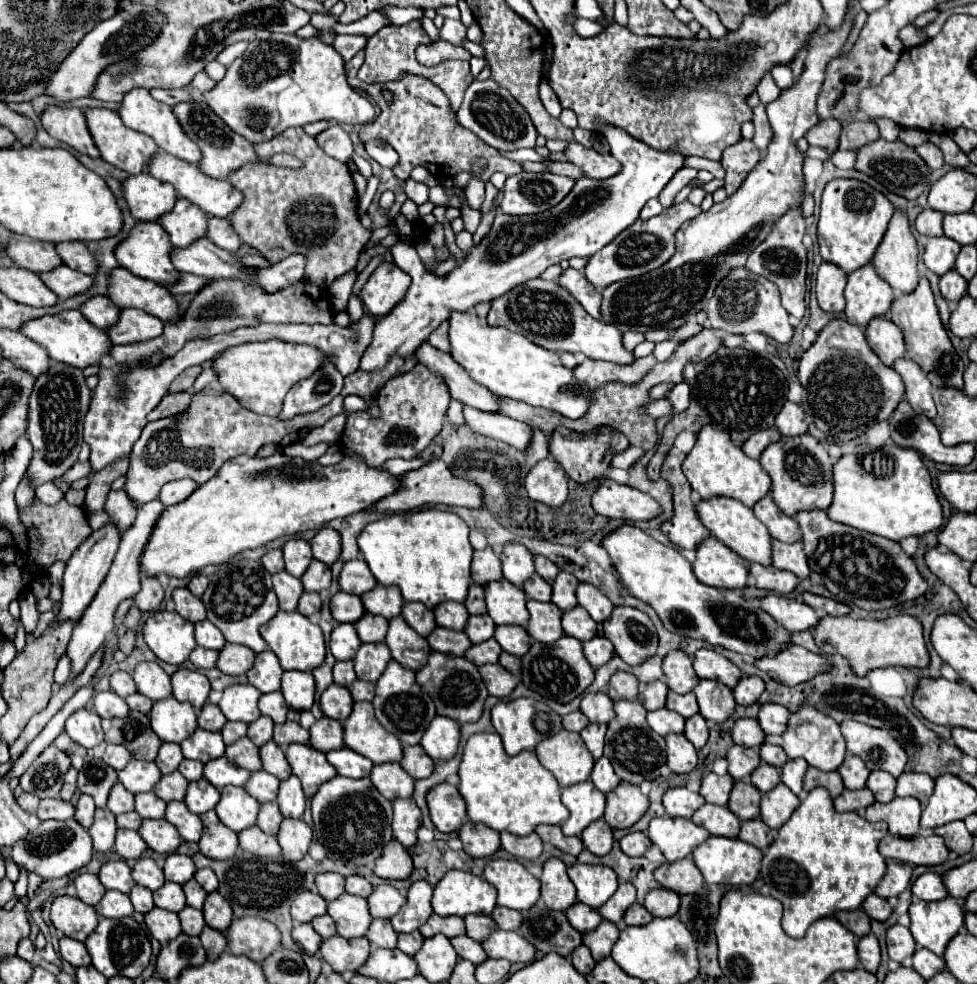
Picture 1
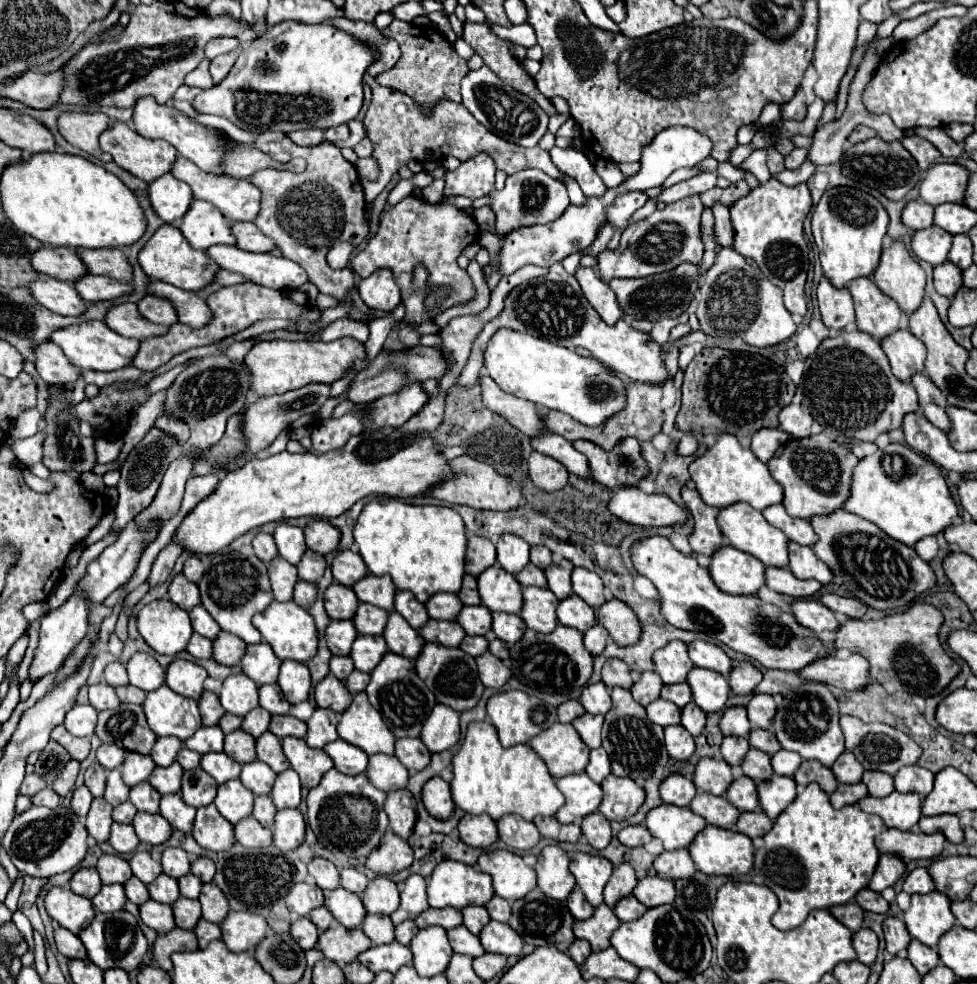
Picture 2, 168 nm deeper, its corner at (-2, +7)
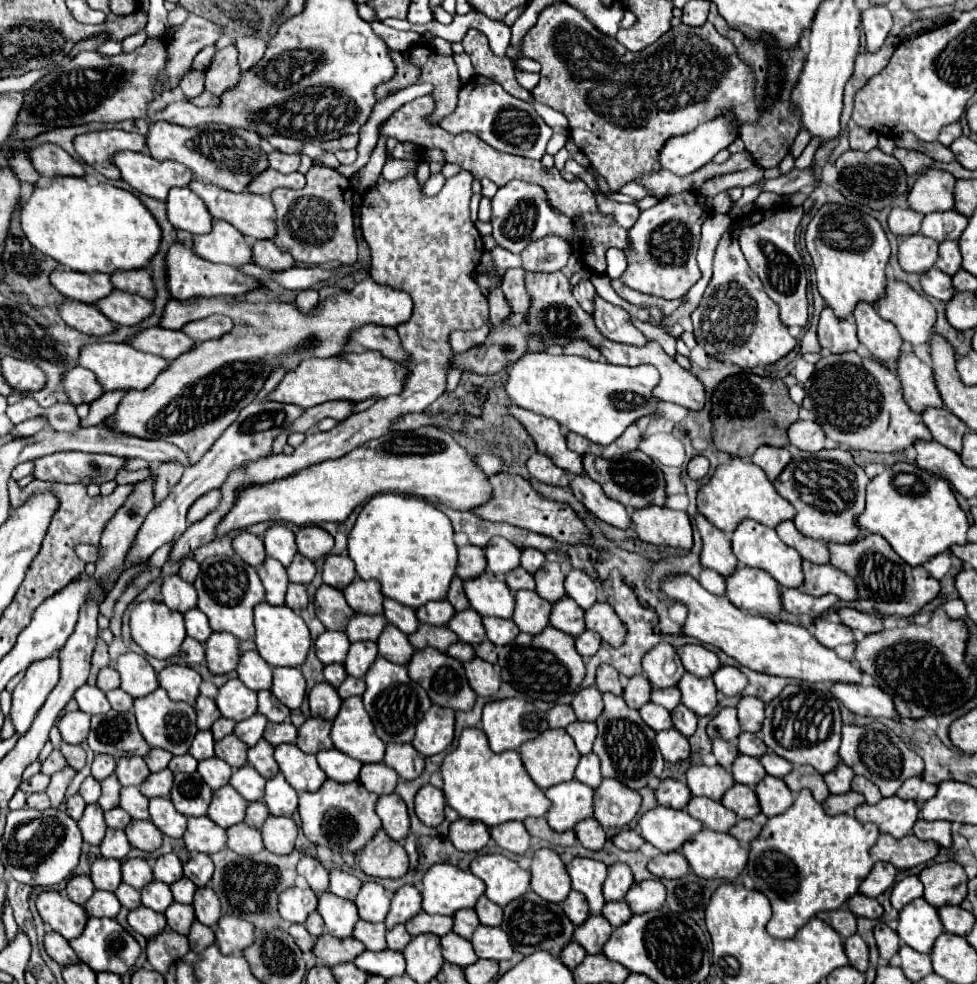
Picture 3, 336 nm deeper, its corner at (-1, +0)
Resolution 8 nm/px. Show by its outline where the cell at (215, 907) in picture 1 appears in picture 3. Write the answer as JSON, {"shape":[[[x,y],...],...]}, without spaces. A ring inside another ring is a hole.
{"shape":[[[209,886],[197,888],[195,898],[193,898],[193,910],[195,910],[195,918],[209,928],[213,928],[217,924],[217,920],[221,918],[219,898],[215,896],[215,892]]]}

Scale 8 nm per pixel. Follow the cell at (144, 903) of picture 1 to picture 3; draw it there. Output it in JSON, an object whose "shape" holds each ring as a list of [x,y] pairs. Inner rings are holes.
{"shape":[[[121,884],[121,886],[115,890],[115,896],[117,896],[117,900],[121,902],[121,906],[125,906],[125,908],[129,908],[129,910],[141,906],[139,890],[131,888],[129,884]]]}

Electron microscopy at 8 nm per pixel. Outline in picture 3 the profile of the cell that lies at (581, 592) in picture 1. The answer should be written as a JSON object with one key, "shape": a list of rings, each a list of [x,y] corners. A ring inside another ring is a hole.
{"shape":[[[571,568],[569,574],[565,576],[565,590],[567,596],[571,596],[583,610],[591,608],[597,600],[597,588],[593,584],[593,580],[577,568]]]}

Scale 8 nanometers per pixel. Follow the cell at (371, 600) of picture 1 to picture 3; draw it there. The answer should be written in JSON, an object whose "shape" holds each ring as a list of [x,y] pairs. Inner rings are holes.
{"shape":[[[355,578],[345,590],[347,604],[359,614],[381,614],[383,612],[383,596],[381,586],[375,580],[361,580]]]}

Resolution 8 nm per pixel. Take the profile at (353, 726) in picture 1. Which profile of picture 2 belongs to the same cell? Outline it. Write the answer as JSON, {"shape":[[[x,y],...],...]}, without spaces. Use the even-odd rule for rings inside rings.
{"shape":[[[356,693],[352,705],[340,715],[338,735],[344,741],[360,747],[366,755],[394,755],[392,749],[396,737],[392,737],[392,731],[384,725],[380,713],[372,709],[366,693]]]}

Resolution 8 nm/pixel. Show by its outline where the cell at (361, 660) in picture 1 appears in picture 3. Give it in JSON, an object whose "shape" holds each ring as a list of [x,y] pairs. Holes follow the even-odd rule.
{"shape":[[[355,642],[355,644],[351,644],[343,666],[349,676],[363,678],[365,672],[369,670],[369,666],[375,662],[375,658],[377,658],[375,642]]]}

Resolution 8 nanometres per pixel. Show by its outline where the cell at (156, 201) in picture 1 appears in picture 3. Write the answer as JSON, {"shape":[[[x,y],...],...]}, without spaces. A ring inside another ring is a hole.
{"shape":[[[173,188],[167,198],[169,222],[191,234],[205,234],[213,228],[213,216],[203,200],[189,188]]]}

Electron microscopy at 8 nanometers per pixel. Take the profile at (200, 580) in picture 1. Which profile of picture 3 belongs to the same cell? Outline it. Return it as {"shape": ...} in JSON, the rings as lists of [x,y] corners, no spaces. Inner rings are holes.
{"shape":[[[183,558],[181,562],[181,570],[179,570],[179,576],[185,580],[185,582],[193,582],[195,576],[199,574],[199,564],[193,560],[193,558]]]}

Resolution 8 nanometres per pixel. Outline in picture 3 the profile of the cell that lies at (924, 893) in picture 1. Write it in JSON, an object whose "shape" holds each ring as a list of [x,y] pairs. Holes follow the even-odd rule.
{"shape":[[[907,876],[901,882],[897,882],[893,886],[891,892],[891,904],[895,910],[901,910],[905,904],[909,904],[915,898],[923,896],[923,884],[919,882],[917,876]]]}

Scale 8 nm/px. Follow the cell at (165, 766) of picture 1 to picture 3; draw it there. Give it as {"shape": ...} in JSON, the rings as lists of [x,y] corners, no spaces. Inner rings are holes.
{"shape":[[[155,748],[155,750],[149,750],[149,754],[145,756],[145,762],[147,762],[147,766],[149,766],[151,772],[159,772],[159,770],[167,768],[167,764],[169,764],[171,758],[173,758],[171,752]]]}

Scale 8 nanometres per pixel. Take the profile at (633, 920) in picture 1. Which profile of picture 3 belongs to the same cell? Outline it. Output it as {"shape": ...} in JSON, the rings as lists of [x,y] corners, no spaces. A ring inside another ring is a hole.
{"shape":[[[607,902],[601,912],[611,926],[621,926],[631,918],[631,910],[625,902]]]}

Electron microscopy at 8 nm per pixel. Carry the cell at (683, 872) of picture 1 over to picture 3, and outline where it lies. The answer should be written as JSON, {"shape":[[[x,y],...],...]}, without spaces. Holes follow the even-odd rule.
{"shape":[[[669,852],[669,854],[657,854],[647,864],[649,872],[655,878],[679,878],[689,872],[687,858],[683,858],[681,852]]]}

